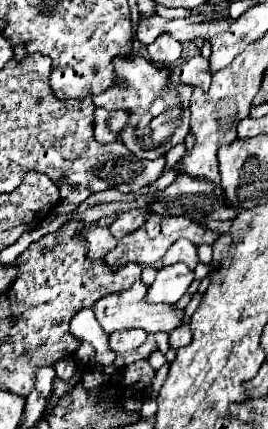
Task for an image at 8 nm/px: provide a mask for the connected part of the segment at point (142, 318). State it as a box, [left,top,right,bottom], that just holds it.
[94,282,184,334]

